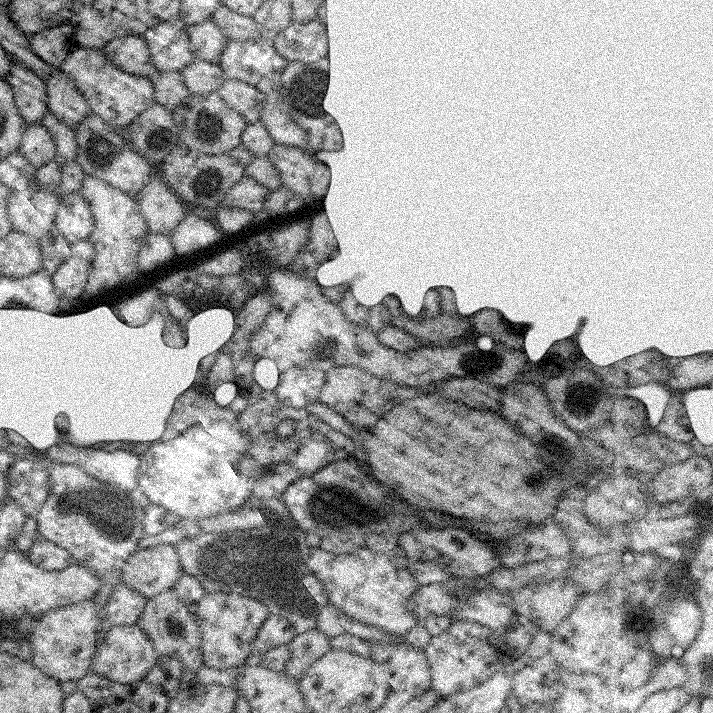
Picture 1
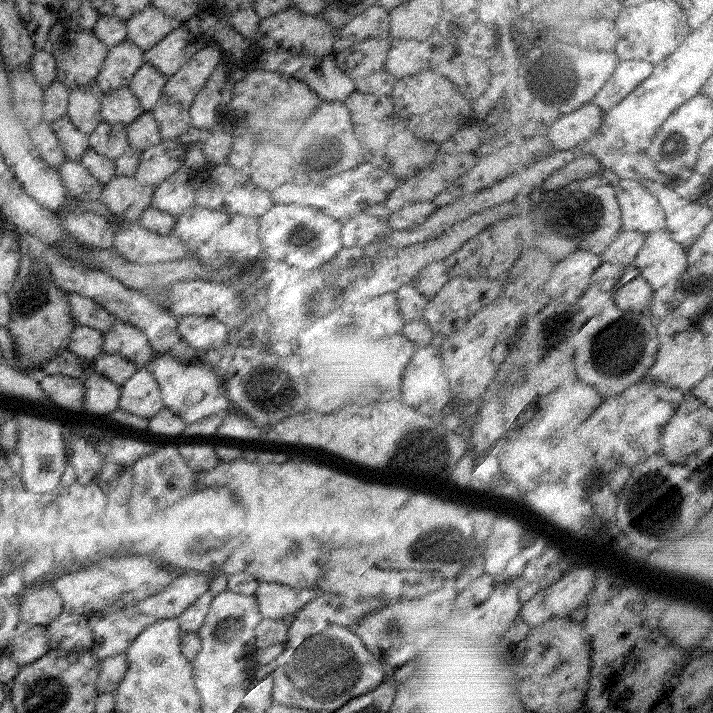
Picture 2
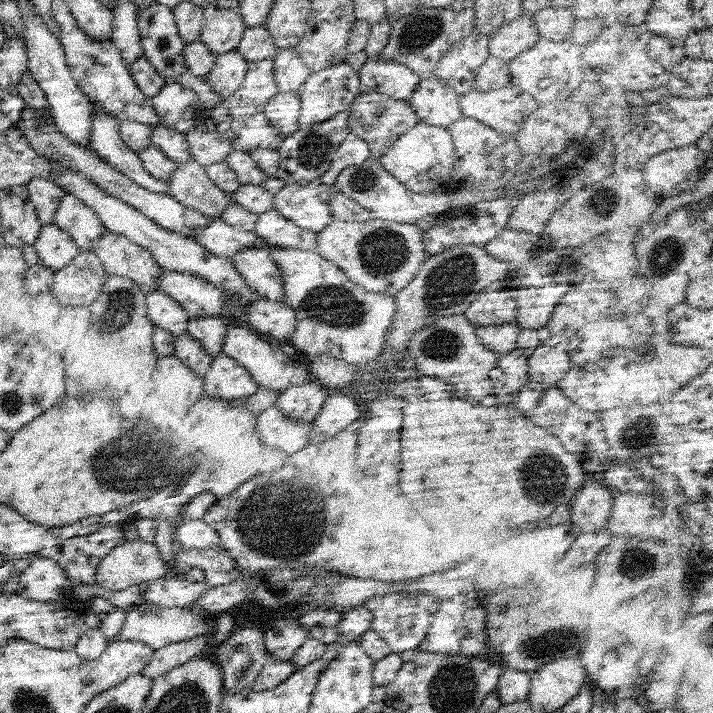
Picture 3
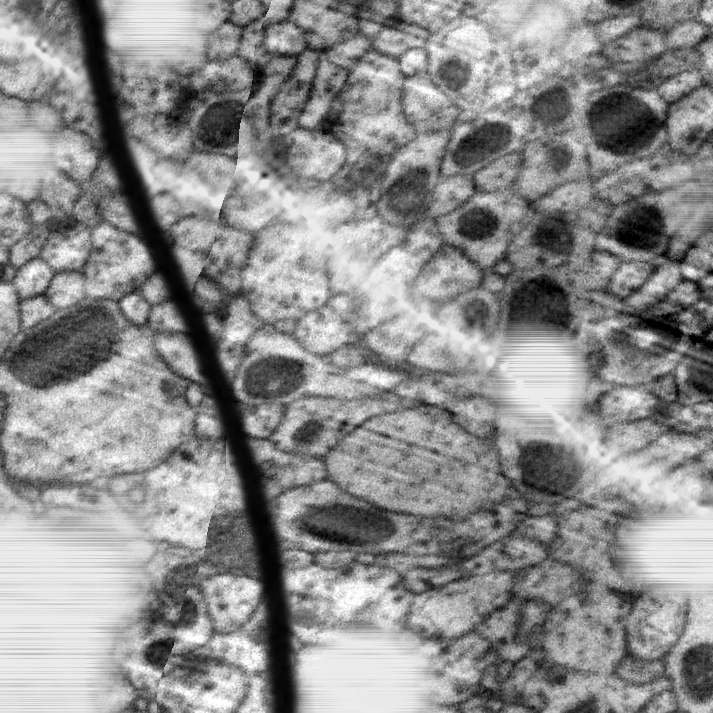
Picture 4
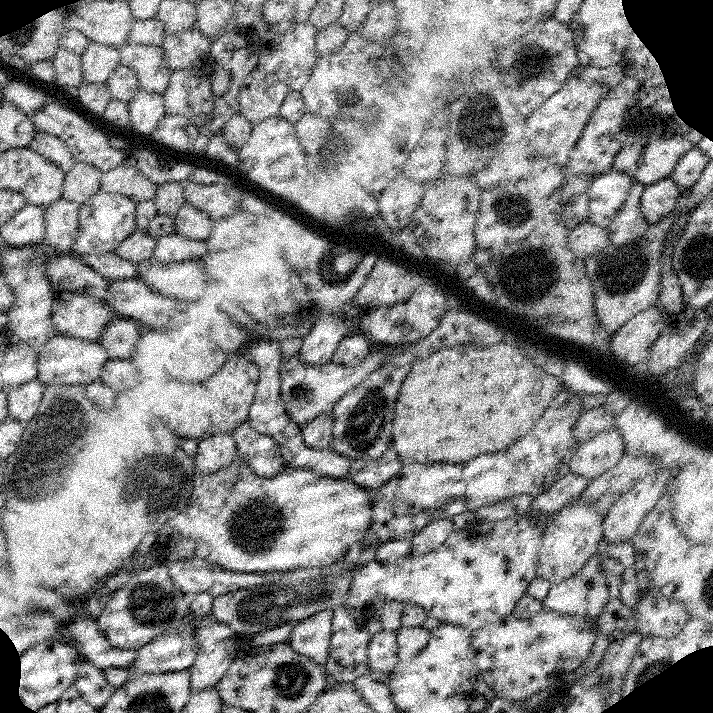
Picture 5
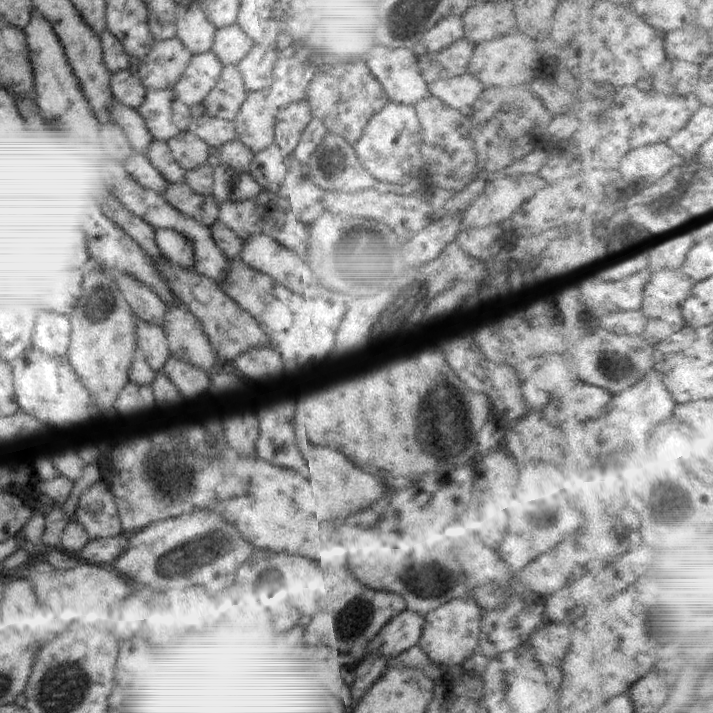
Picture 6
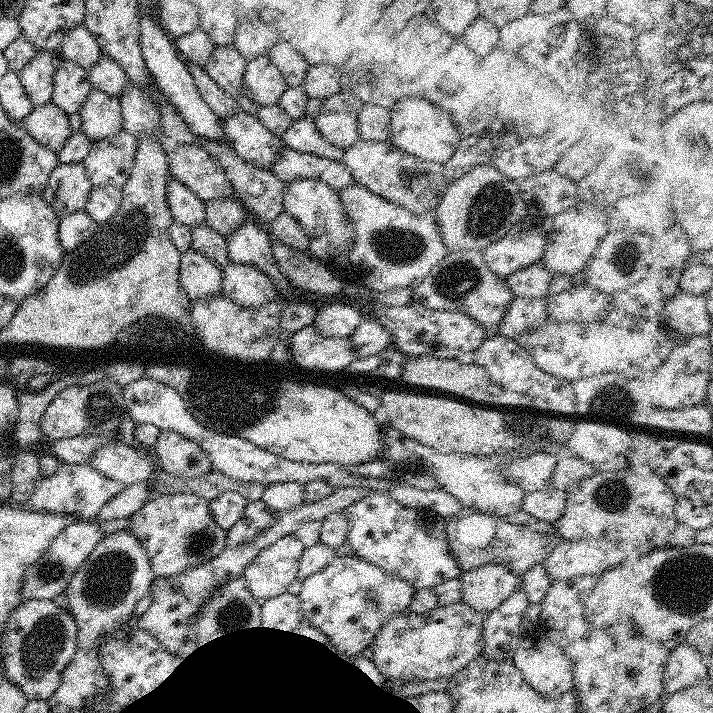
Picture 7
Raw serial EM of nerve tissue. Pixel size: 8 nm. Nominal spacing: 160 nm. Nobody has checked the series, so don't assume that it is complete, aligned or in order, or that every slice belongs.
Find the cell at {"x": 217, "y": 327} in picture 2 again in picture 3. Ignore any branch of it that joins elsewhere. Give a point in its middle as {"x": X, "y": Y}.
{"x": 271, "y": 319}

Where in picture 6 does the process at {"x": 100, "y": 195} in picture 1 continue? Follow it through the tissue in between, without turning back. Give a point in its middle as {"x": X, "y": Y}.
{"x": 153, "y": 345}

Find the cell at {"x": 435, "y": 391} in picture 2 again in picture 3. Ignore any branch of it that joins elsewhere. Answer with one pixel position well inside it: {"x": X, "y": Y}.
{"x": 549, "y": 360}

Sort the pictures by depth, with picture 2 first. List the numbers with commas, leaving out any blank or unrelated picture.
2, 6, 3, 7, 5, 4, 1

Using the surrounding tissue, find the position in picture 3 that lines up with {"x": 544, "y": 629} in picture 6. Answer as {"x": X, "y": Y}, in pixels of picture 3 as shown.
{"x": 645, "y": 678}

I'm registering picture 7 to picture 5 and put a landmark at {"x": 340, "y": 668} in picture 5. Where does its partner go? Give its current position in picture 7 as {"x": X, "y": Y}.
{"x": 238, "y": 552}

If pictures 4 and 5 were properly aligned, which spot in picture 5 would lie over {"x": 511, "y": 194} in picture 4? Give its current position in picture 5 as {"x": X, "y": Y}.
{"x": 453, "y": 176}

